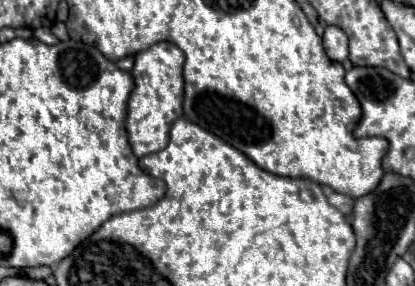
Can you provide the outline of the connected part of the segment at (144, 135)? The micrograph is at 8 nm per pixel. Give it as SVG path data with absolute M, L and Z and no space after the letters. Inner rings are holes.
M172 42L154 44L148 50L142 50L134 56L134 68L130 72L134 78L134 90L128 100L126 132L132 152L138 158L166 148L170 126L176 118L182 116L182 92L184 92L182 64L184 54Z

